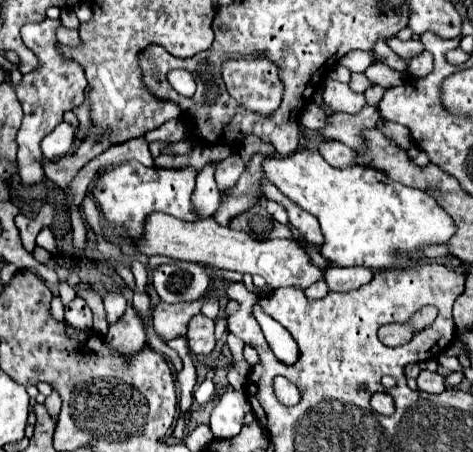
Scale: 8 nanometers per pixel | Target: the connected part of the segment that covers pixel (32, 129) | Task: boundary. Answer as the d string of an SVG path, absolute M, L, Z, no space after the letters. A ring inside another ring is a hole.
M44 19L40 23L26 23L20 29L22 41L24 45L34 51L34 55L38 57L38 67L26 75L22 75L22 81L16 87L16 95L18 101L24 109L24 119L22 119L22 127L18 131L18 167L20 167L20 177L26 183L32 181L40 181L44 179L44 169L42 169L42 151L40 151L40 143L42 139L54 131L54 127L58 123L62 123L62 115L66 111L76 109L82 101L84 101L84 93L86 93L86 77L84 77L84 69L80 69L74 61L66 61L60 57L60 53L56 53L56 27L60 25L60 21L52 21L52 19Z

